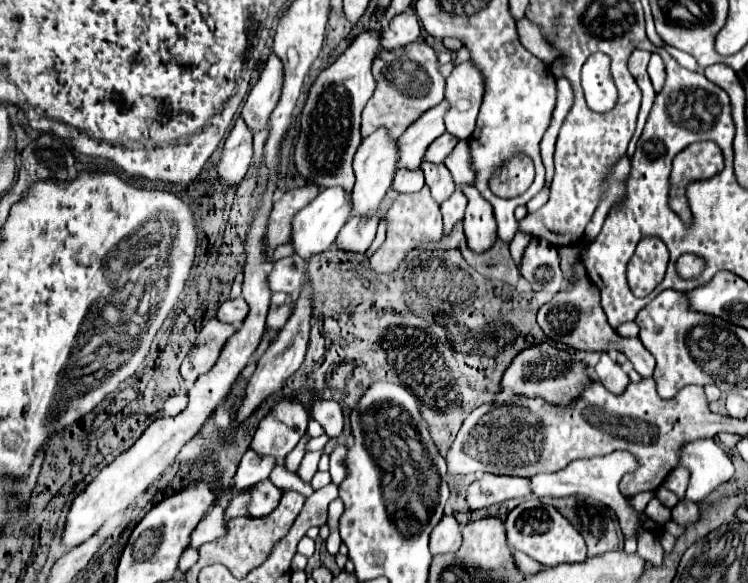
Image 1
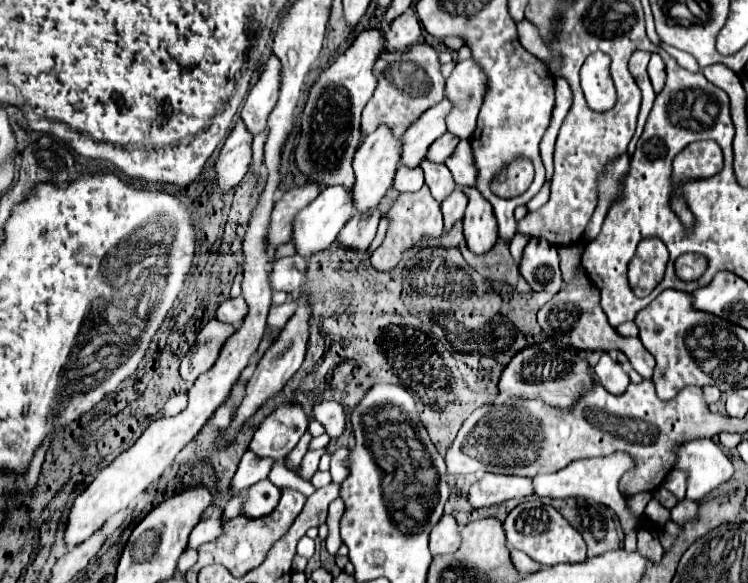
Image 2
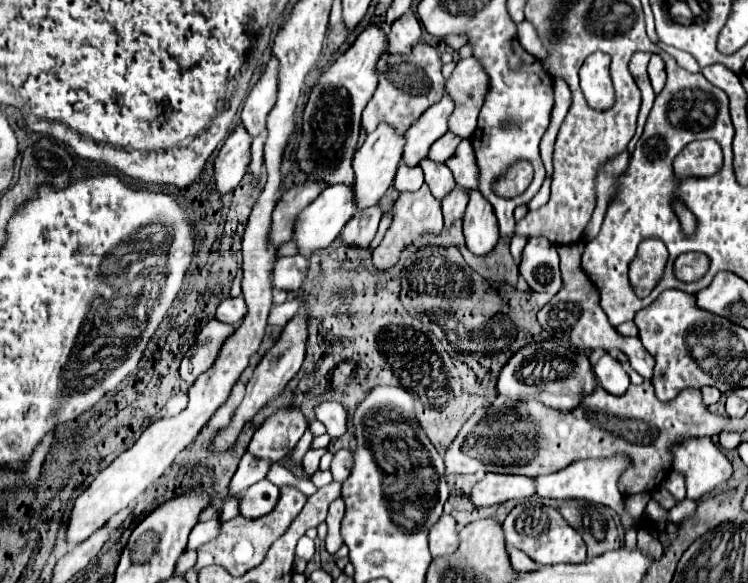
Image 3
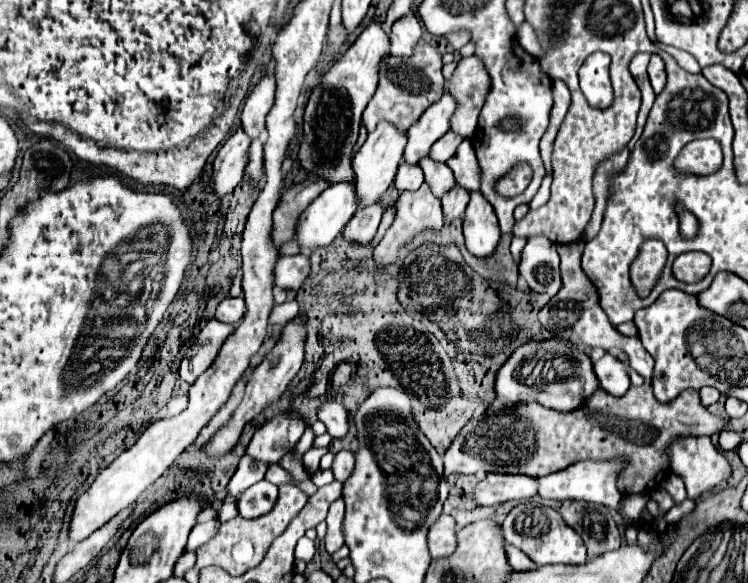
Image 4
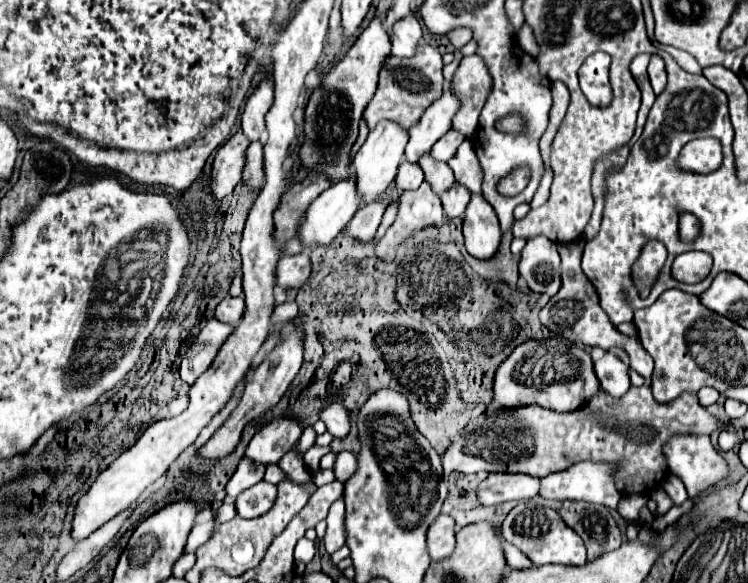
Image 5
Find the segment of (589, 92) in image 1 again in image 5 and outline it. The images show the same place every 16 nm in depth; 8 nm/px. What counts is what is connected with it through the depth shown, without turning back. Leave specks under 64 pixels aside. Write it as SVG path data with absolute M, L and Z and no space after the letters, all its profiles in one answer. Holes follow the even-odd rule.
M596 52L584 60L578 72L580 88L593 106L606 107L612 100L612 93L608 93L608 90L612 90L608 68L610 68L610 56L604 52Z

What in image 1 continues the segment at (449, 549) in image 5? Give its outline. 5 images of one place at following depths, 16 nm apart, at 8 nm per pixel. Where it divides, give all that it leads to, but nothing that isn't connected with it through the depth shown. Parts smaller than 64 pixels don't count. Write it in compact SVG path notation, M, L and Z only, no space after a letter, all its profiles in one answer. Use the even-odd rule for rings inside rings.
M444 516L440 524L432 530L430 536L430 552L436 554L446 554L446 552L456 552L462 544L460 536L460 524L456 522L454 516Z

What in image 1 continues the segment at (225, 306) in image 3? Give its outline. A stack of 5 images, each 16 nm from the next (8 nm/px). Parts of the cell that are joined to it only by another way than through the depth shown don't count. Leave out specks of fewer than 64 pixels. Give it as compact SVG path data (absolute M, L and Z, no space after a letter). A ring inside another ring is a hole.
M236 298L236 300L226 300L220 310L218 310L218 320L228 322L228 324L242 324L244 318L248 314L248 304L244 298Z

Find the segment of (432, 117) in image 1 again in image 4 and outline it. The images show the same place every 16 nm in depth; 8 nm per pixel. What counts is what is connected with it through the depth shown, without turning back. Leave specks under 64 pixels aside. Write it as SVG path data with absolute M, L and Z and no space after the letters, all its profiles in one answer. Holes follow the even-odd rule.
M444 92L444 96L432 104L432 108L428 108L412 128L408 128L408 142L404 148L404 160L408 164L418 164L418 160L430 152L430 146L448 132L448 116L452 116L454 110L456 100Z

